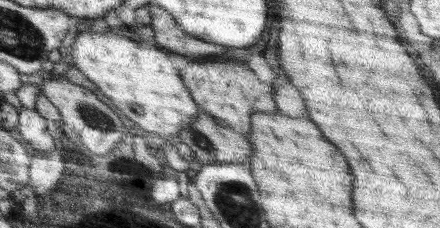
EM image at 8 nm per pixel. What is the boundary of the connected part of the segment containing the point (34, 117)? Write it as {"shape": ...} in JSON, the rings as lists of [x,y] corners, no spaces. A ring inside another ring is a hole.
{"shape":[[[22,108],[19,112],[16,129],[21,138],[29,143],[34,152],[53,152],[56,143],[49,131],[47,131],[47,119],[35,109]]]}

